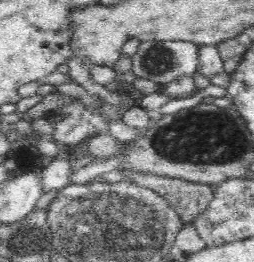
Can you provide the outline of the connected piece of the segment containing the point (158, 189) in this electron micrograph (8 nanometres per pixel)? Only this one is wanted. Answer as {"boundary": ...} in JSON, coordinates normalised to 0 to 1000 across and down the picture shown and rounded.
{"boundary":[[[492,660],[516,698],[638,744],[705,821],[724,859],[764,859],[846,767],[846,714],[724,695],[713,683],[614,679],[571,664]]]}

